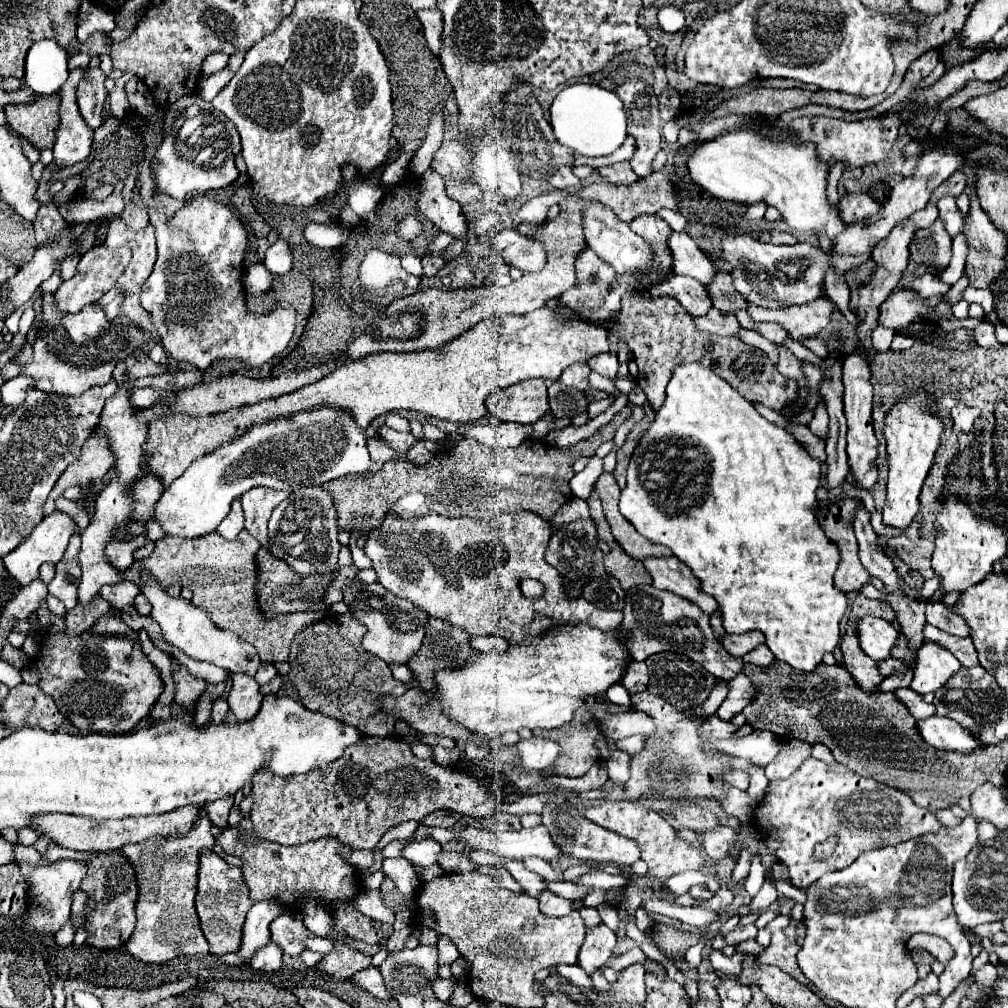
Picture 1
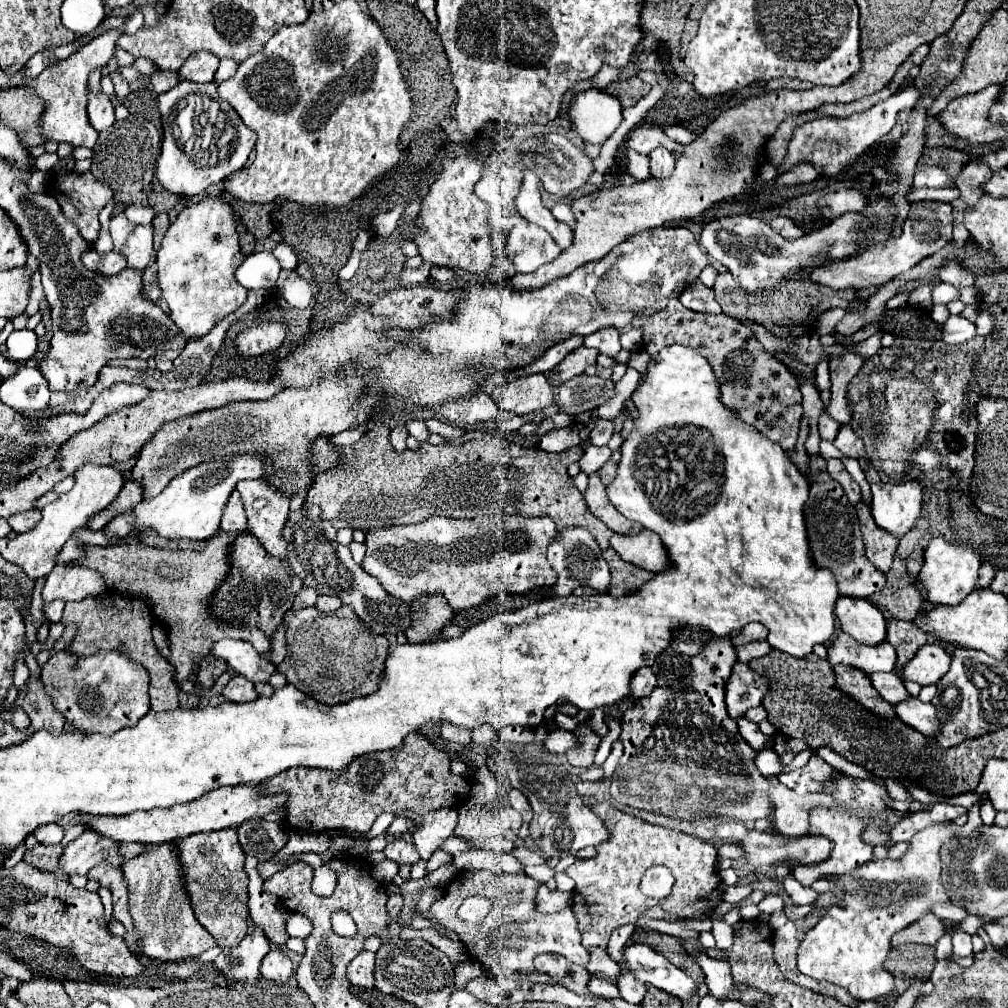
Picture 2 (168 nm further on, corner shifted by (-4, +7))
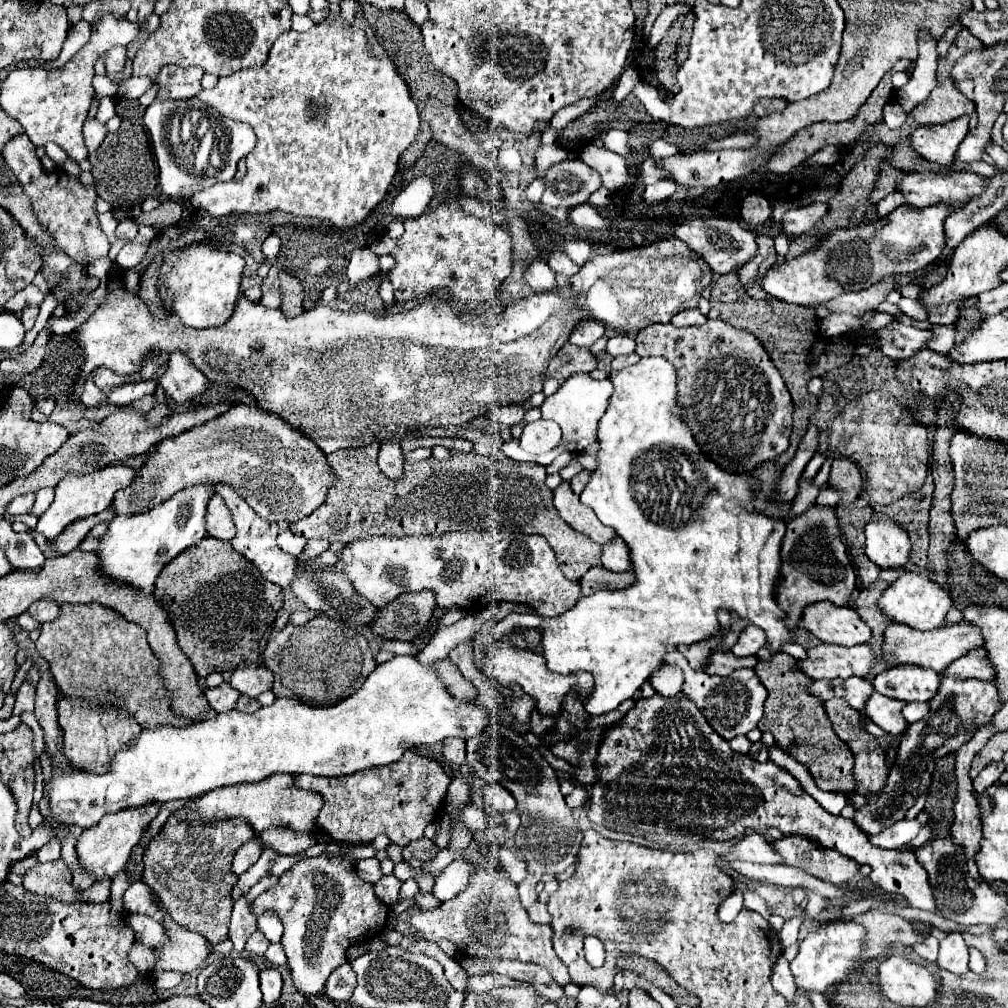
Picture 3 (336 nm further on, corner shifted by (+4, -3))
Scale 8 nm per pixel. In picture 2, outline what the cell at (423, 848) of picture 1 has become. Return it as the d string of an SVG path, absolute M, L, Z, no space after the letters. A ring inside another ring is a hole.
M448 837L448 839L442 843L440 849L448 851L448 853L452 853L452 855L458 855L458 853L464 853L464 851L474 849L474 845L472 845L468 839L462 839L462 837Z

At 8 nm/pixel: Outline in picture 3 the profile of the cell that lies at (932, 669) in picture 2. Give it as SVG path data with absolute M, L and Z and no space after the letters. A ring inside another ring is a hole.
M894 665L874 677L874 687L878 693L912 701L930 701L940 685L940 677L934 669L924 669L918 665Z

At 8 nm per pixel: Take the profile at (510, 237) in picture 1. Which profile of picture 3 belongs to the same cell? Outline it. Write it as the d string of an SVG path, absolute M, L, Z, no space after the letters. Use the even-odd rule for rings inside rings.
M532 257L530 265L526 267L524 281L534 289L534 291L548 291L556 285L556 273L548 267L548 263L540 257Z

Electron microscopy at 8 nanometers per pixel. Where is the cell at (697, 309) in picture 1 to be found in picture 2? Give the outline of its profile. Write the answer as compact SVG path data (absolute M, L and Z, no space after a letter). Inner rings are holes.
M700 281L690 285L682 295L680 301L686 309L690 311L700 311L700 313L720 313L720 305L714 299L714 291L704 287Z

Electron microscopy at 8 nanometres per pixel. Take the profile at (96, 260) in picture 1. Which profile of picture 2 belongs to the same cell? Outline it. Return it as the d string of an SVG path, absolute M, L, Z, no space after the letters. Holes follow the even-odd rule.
M112 251L112 253L102 257L102 267L98 269L98 273L104 275L104 277L110 277L110 275L120 273L124 267L126 267L126 257L122 253Z

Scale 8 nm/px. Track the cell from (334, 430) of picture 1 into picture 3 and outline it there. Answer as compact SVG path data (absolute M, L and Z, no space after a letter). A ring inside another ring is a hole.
M190 485L158 507L138 515L116 515L110 521L108 533L98 547L102 573L110 579L124 581L144 593L154 591L154 581L160 569L180 551L196 545L206 537L206 507L214 495L214 485Z

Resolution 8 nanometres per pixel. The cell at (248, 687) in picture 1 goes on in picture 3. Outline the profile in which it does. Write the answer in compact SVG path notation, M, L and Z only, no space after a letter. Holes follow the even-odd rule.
M222 683L220 687L214 687L214 689L206 689L204 695L206 695L210 707L218 713L232 711L236 707L238 697L240 697L240 693L234 687L230 687L228 683Z

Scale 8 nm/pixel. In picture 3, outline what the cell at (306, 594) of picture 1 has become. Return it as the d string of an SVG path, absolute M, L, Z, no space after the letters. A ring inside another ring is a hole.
M204 537L198 545L194 545L194 549L186 549L174 557L156 577L154 593L168 605L178 635L178 645L192 661L198 677L206 677L216 671L234 671L242 665L256 665L260 661L260 641L264 639L266 629L272 629L276 613L284 603L282 587L262 579L254 563L240 555L228 541L212 537Z

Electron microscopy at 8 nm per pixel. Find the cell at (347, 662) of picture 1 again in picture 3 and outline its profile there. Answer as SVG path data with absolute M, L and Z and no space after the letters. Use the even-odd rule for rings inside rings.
M324 615L314 617L302 627L288 623L280 631L272 629L262 659L274 673L274 695L296 697L314 707L330 707L354 695L376 669L376 659L368 641L358 631L344 629L344 623Z

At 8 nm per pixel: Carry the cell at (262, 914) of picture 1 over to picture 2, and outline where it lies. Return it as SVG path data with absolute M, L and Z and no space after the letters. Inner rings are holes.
M254 927L254 931L240 941L240 945L222 949L222 953L214 959L214 967L218 975L228 981L236 981L240 985L256 983L260 979L260 963L268 951L270 941L266 941L260 927Z

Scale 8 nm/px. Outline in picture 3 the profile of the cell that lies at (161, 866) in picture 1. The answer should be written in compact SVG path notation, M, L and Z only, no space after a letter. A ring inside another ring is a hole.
M154 895L154 899L162 911L162 917L164 917L162 927L166 931L166 941L154 947L154 955L156 955L154 971L192 973L208 957L210 953L208 941L202 935L186 931L176 921L172 921L170 913L164 909L158 895Z

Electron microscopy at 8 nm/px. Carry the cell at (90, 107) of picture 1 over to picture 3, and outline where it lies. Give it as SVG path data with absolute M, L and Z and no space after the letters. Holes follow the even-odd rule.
M96 117L84 121L84 139L86 139L86 147L90 153L94 153L98 149L98 145L104 141L104 137L106 137L104 123L100 123Z

